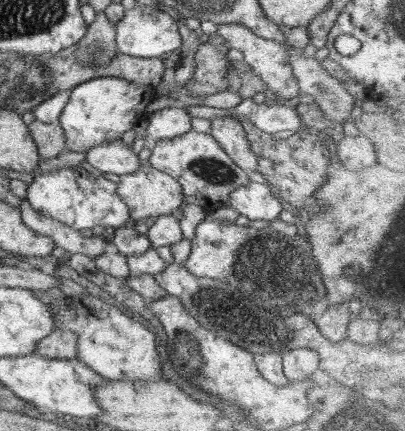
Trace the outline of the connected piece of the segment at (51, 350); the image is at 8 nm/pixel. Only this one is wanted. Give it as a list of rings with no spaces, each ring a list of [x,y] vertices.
[[[57,328],[37,343],[35,353],[49,359],[71,359],[77,355],[77,346],[78,335],[75,332]]]

